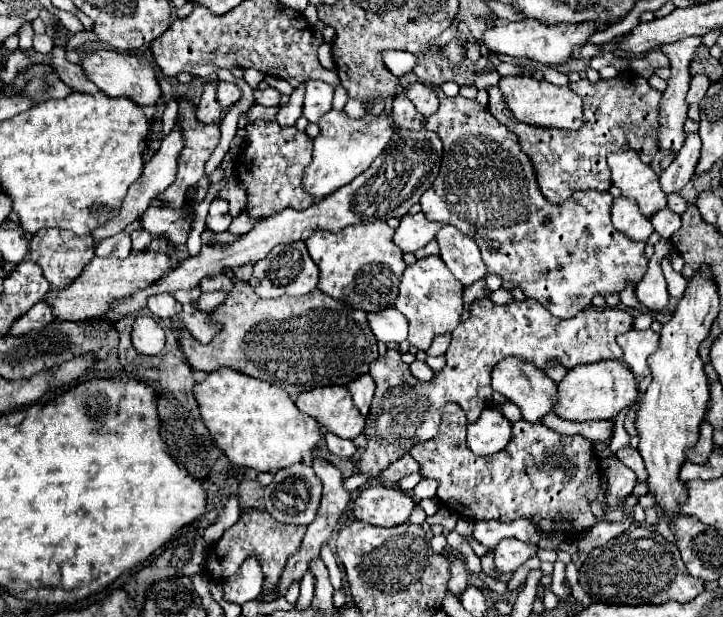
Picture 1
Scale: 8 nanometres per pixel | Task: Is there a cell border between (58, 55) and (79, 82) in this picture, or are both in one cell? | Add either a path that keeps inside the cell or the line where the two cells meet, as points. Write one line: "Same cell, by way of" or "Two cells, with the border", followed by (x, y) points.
Same cell, by way of (67, 69)

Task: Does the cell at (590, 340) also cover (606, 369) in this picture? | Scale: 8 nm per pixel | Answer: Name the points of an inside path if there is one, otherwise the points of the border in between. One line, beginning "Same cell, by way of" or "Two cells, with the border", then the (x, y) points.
Two cells, with the border (568, 371), (575, 368), (575, 366), (592, 364), (595, 362), (600, 362), (601, 360), (622, 359)

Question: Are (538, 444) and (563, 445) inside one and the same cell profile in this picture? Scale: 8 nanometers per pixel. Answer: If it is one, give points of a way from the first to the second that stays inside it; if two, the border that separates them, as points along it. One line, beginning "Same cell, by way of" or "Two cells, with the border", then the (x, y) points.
Same cell, by way of (546, 454)

